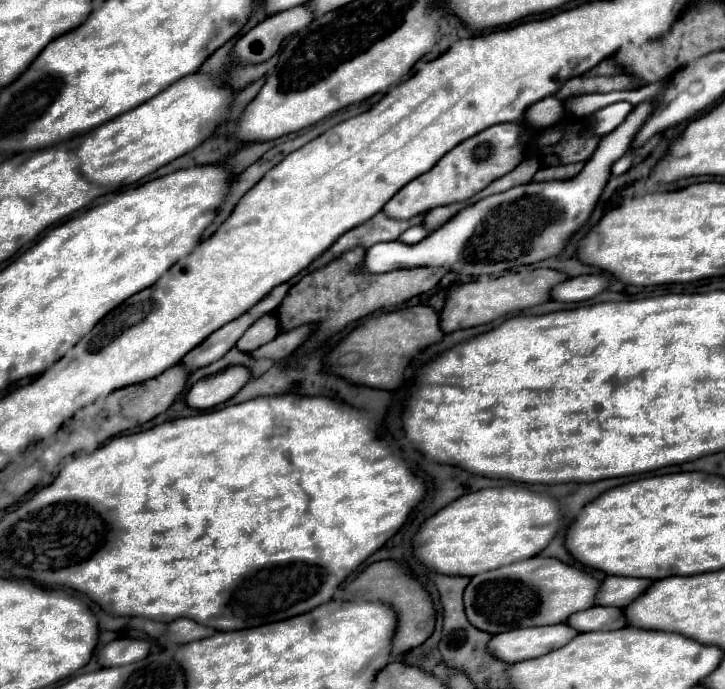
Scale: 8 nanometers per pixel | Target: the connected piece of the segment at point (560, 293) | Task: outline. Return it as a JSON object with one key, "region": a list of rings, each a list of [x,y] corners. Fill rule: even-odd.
{"region":[[[578,275],[552,287],[550,299],[562,303],[580,303],[592,299],[604,289],[606,289],[606,279],[602,275]]]}

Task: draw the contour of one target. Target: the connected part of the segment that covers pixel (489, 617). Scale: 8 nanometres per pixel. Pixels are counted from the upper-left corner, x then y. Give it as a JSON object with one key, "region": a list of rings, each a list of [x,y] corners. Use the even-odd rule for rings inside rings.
{"region":[[[532,557],[496,571],[474,575],[464,589],[464,611],[468,621],[490,635],[500,629],[536,627],[564,623],[572,613],[592,607],[600,583],[582,569],[560,563],[558,559]]]}

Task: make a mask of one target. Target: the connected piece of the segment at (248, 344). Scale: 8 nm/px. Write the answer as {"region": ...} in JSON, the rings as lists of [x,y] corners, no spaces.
{"region":[[[266,315],[266,317],[260,317],[246,333],[244,337],[238,339],[238,349],[240,351],[254,351],[258,347],[262,347],[264,343],[272,341],[274,337],[278,335],[278,319],[274,315]]]}

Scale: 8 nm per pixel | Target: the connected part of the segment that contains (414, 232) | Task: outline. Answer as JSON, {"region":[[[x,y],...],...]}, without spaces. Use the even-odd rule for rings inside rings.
{"region":[[[414,225],[414,227],[410,227],[408,231],[404,231],[404,233],[398,237],[398,241],[400,241],[400,243],[406,243],[406,245],[416,245],[416,243],[420,243],[422,239],[426,239],[430,233],[432,233],[432,231],[426,229],[424,225]]]}

